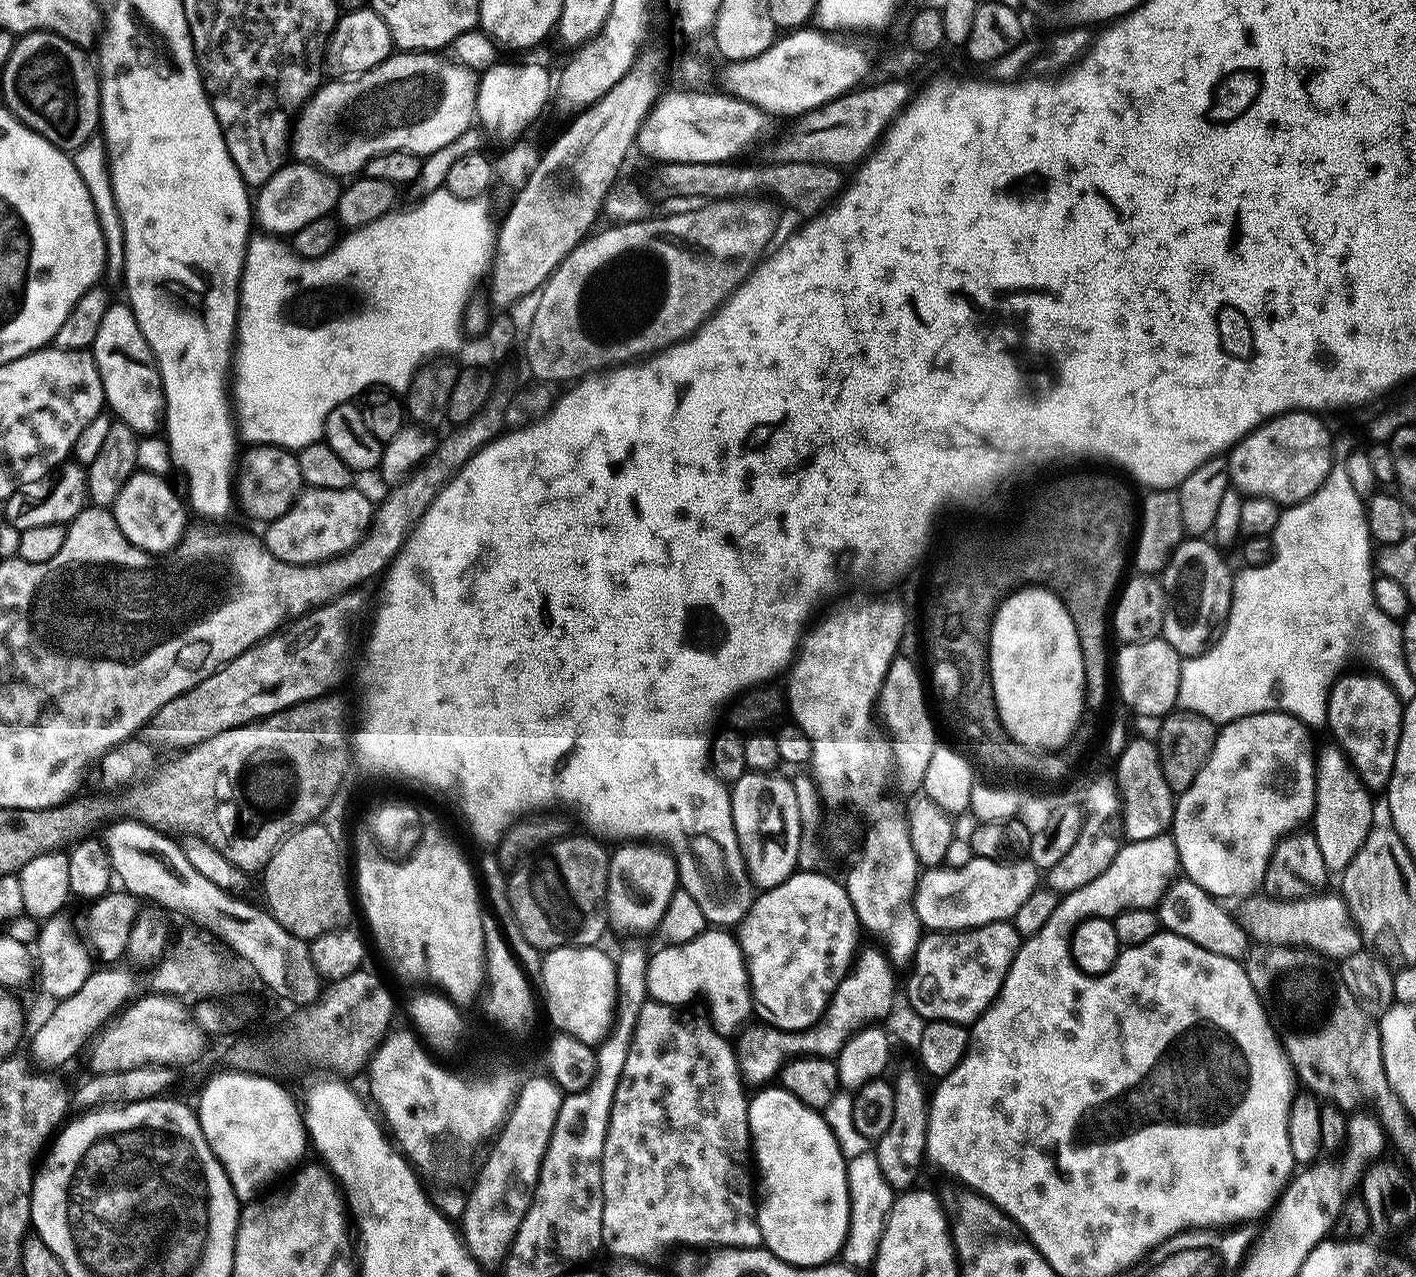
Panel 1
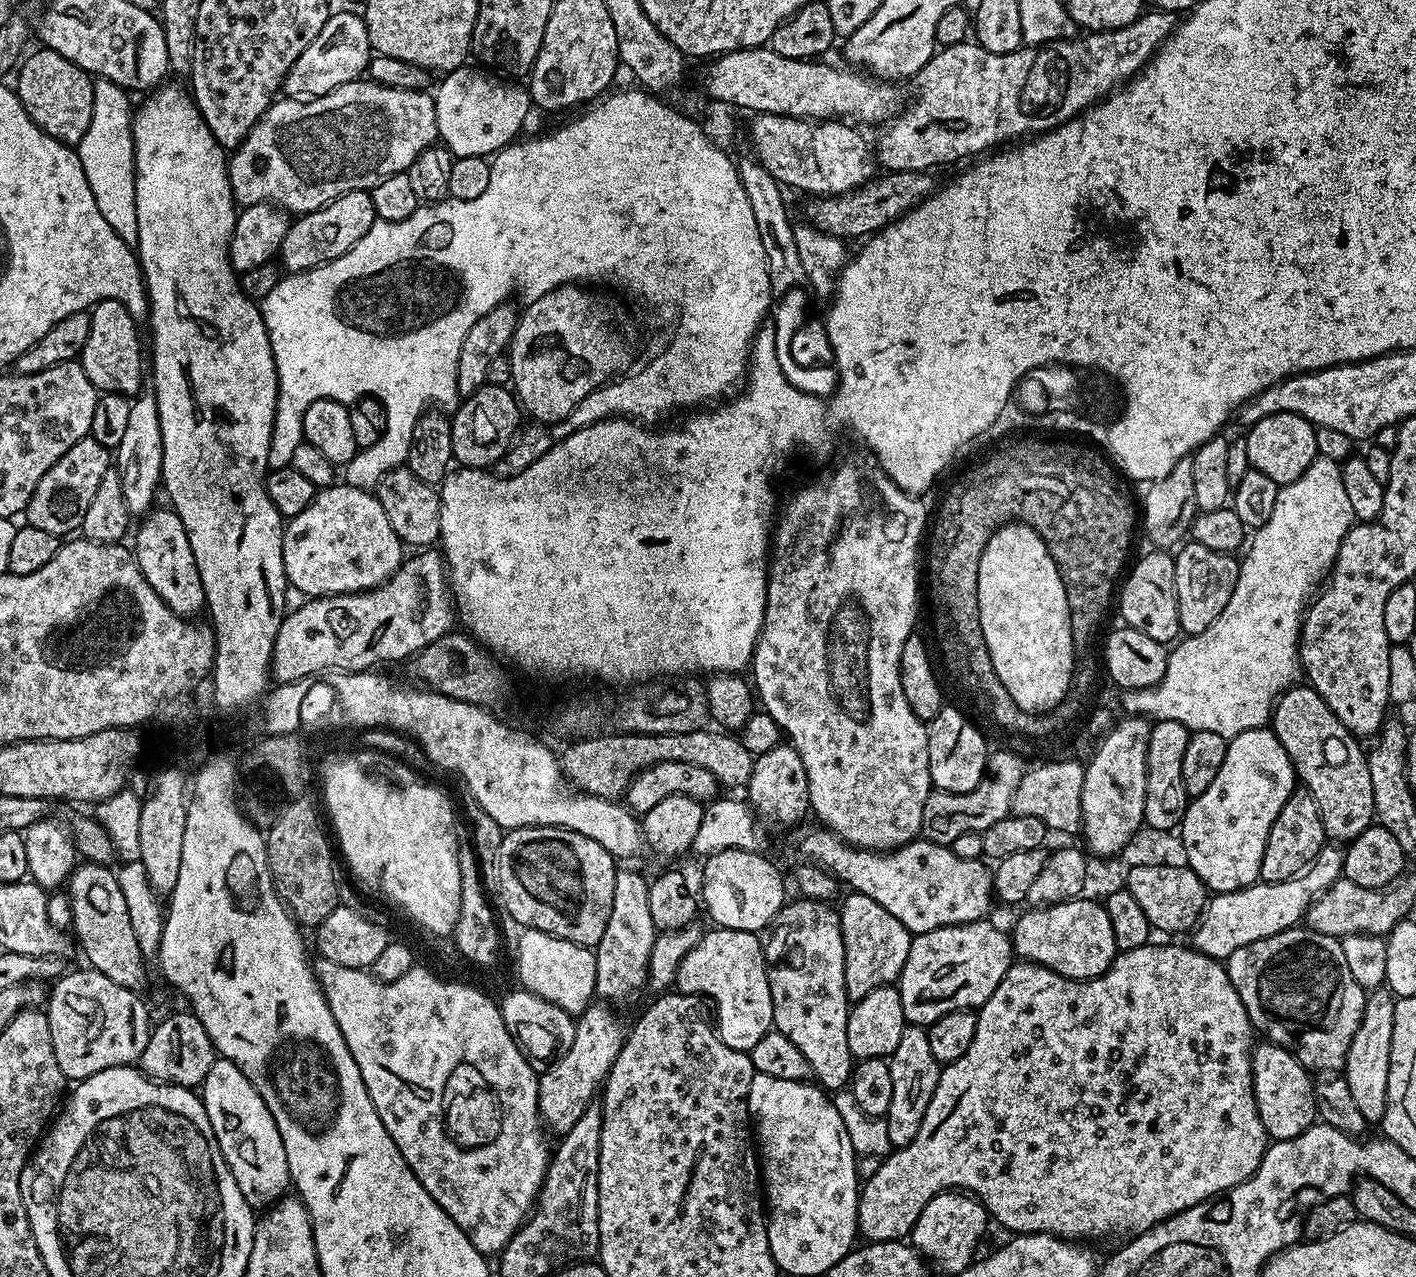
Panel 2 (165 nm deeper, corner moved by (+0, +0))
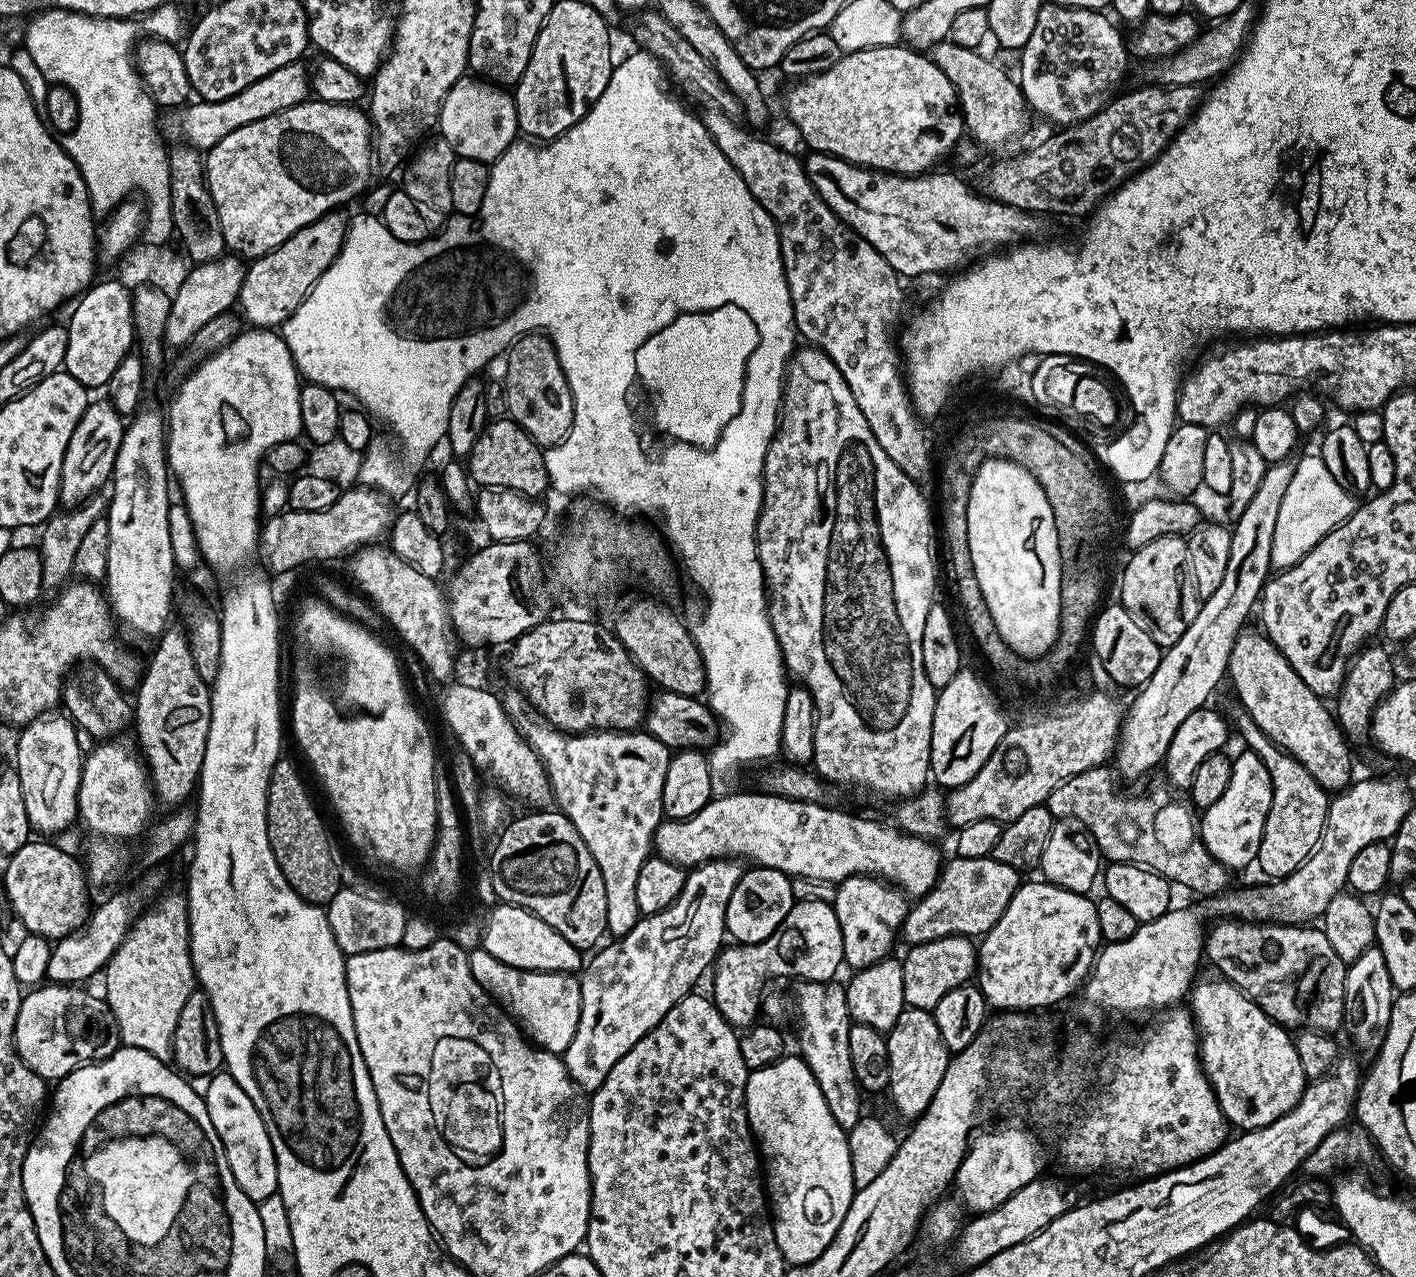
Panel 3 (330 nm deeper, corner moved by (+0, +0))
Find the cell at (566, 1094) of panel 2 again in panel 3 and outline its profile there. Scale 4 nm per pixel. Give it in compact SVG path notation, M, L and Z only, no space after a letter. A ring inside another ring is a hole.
M729 858L726 860L709 860L707 864L701 864L691 869L691 871L685 875L684 889L680 897L676 899L675 904L670 905L669 908L662 910L658 914L643 917L634 926L634 930L630 930L624 936L619 937L615 942L608 942L612 944L605 943L603 947L599 949L601 952L593 958L592 964L585 963L583 965L582 973L584 972L584 976L581 975L579 977L580 993L582 994L582 1010L578 1018L578 1030L574 1034L570 1046L562 1054L566 1070L577 1088L588 1094L597 1092L602 1086L602 1082L606 1082L606 1074L610 1074L610 1070L614 1070L616 1063L621 1060L649 1030L654 1026L658 1026L658 1022L662 1022L662 1018L666 1018L666 1014L669 1010L671 1010L682 997L689 995L689 993L695 989L692 987L699 982L700 975L702 975L707 968L709 971L709 969L715 965L717 956L720 955L726 944L726 906L730 902L730 894L734 894L734 886L738 886L742 875L742 868L739 868L739 866L741 867L735 859Z

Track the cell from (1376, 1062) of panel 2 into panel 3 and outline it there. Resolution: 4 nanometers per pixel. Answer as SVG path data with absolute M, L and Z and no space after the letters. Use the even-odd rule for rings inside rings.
M1375 946L1368 948L1366 954L1361 954L1355 962L1347 965L1344 973L1344 999L1346 1001L1346 1029L1348 1028L1348 1036L1352 1039L1353 1046L1362 1055L1368 1056L1367 1058L1375 1057L1388 1033L1394 999L1394 989L1390 982L1390 970L1386 970L1386 958L1382 958L1380 948Z

